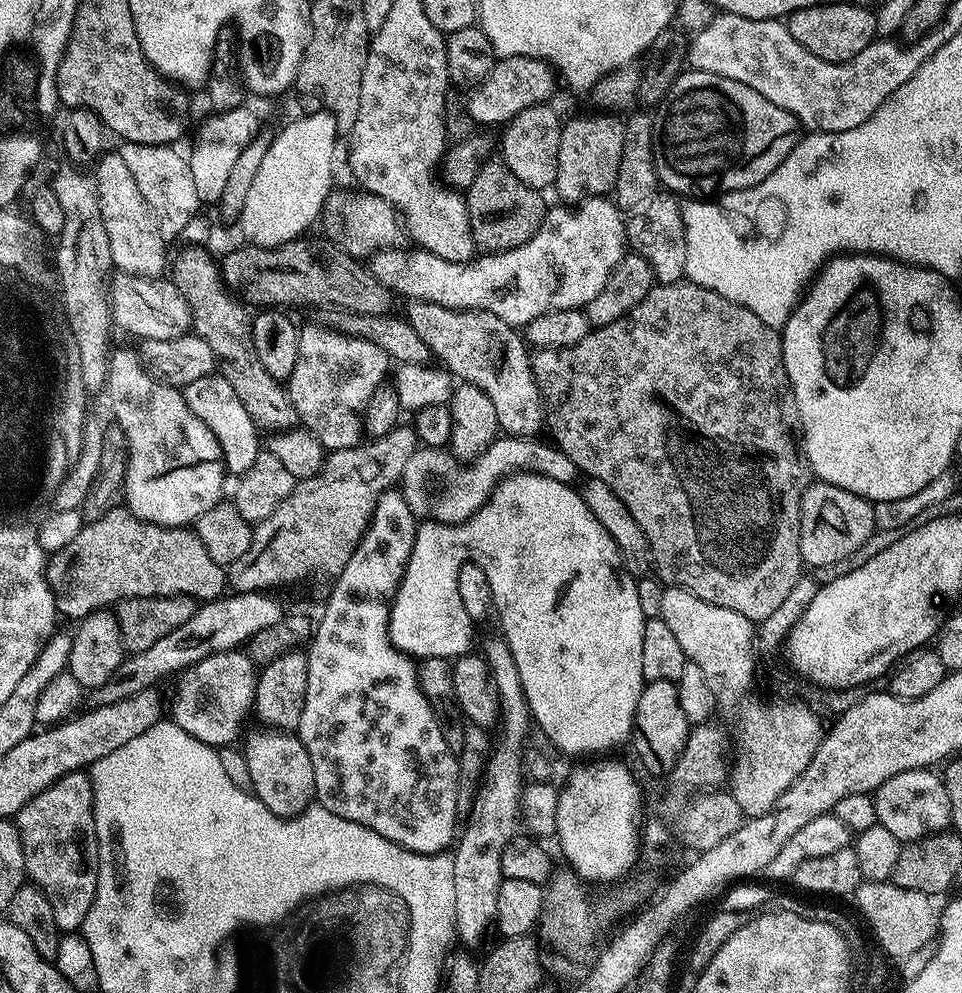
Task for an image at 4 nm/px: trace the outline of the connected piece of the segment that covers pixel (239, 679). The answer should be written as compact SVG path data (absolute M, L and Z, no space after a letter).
M247 651L223 652L210 658L202 658L194 666L185 668L175 681L176 693L172 696L171 723L182 726L186 734L198 738L198 742L213 746L233 743L236 731L244 724L244 718L253 711L256 702L256 678L258 668Z

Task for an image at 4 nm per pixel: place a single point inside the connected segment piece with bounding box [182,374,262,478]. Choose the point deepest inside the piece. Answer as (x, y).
(212, 398)

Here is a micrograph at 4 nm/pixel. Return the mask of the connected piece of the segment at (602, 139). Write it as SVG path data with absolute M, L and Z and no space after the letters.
M616 114L576 116L560 129L558 142L558 174L554 192L564 202L588 200L591 196L607 197L616 187L618 162L622 162L624 120Z

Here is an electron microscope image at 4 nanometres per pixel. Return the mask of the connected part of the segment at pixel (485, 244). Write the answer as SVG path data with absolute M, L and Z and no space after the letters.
M489 159L478 170L474 182L466 190L470 230L477 245L485 253L505 252L522 246L542 226L546 203L539 191L514 178L511 170L499 159Z

